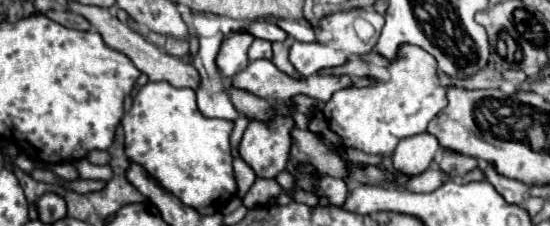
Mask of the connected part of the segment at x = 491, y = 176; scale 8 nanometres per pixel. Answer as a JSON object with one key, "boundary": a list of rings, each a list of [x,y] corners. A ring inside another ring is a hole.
{"boundary":[[[484,163],[482,171],[484,171],[486,181],[492,183],[492,185],[496,187],[496,191],[498,191],[508,203],[516,203],[516,205],[518,205],[518,203],[522,201],[522,195],[524,195],[524,191],[526,191],[526,185],[524,185],[524,183],[500,175],[500,173],[494,169],[494,165],[490,165],[490,163]]]}

